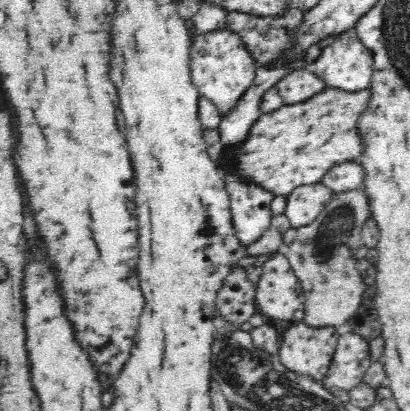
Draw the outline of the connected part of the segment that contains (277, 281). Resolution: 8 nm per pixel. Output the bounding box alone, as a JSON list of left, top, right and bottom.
[255,252,305,321]

